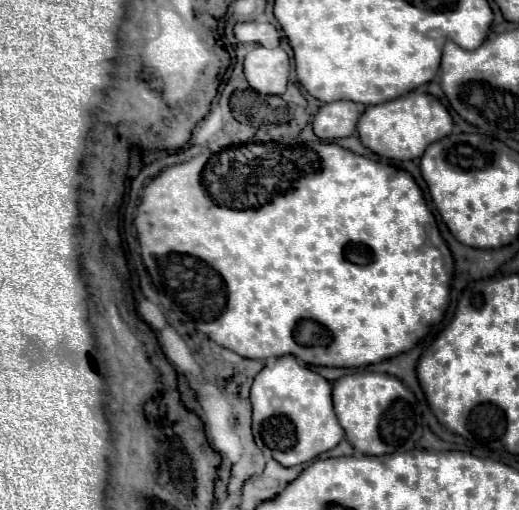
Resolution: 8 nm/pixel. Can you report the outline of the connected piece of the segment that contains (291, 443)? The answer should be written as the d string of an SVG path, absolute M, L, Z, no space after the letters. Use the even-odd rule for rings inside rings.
M283 355L265 365L251 385L253 437L257 447L271 455L283 467L313 461L317 455L333 449L343 437L343 427L331 407L331 385L325 377L299 363L293 355Z

